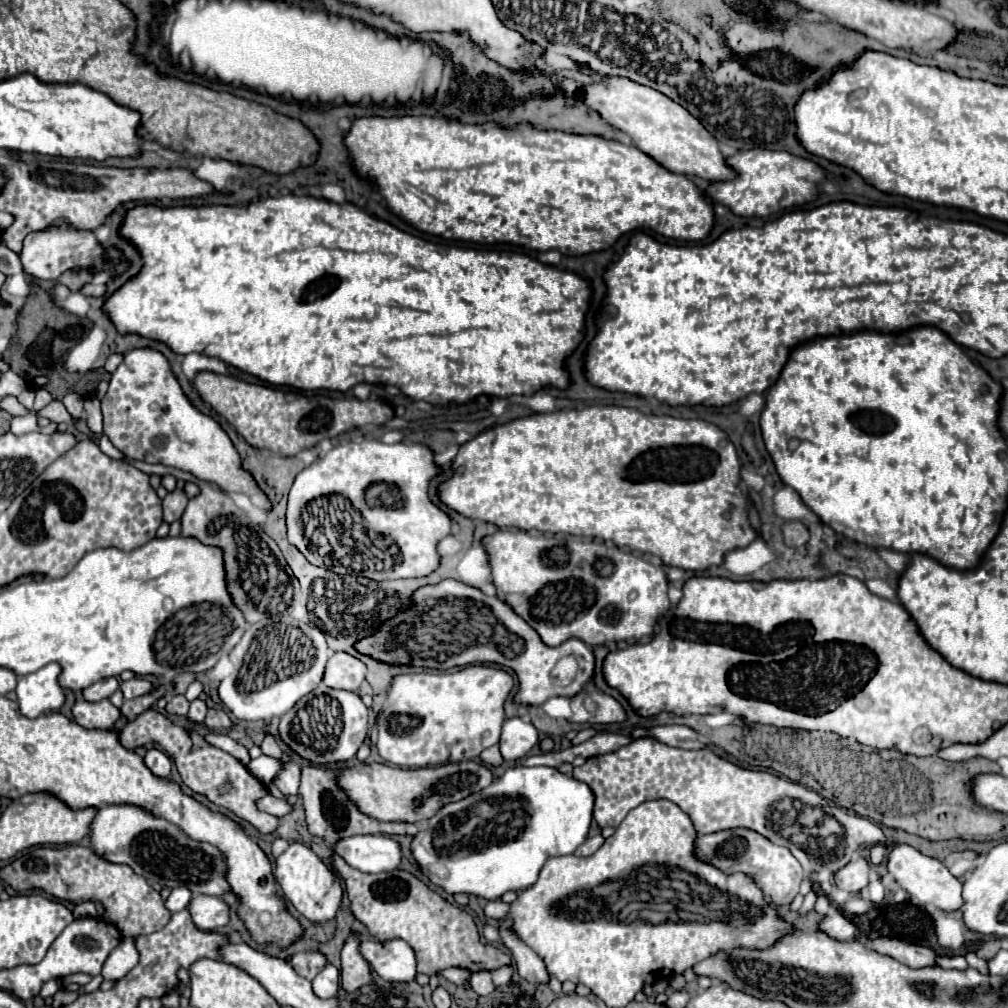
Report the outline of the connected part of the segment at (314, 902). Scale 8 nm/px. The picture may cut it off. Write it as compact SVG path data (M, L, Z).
M291 843L287 851L283 851L275 859L275 879L283 889L283 895L295 905L295 909L313 923L331 921L341 907L341 883L337 875L303 843Z

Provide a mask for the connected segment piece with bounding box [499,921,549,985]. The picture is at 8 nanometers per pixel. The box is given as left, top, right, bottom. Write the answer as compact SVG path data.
M503 921L499 931L501 931L501 937L503 937L505 945L511 949L511 955L517 963L519 975L529 983L547 985L549 983L549 973L545 969L545 963L537 957L537 953L533 953L533 949L529 949L527 945L521 945L521 941L517 941L517 937L513 937L513 933L509 929L509 921Z

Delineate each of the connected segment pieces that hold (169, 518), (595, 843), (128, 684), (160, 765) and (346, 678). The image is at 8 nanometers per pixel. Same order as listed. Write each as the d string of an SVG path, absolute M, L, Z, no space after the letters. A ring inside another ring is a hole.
M181 485L173 493L167 493L167 497L163 499L163 521L165 523L173 523L173 521L181 519L187 501L189 499L183 495Z
M597 835L597 837L589 837L589 839L577 849L577 855L593 855L603 843L605 843L605 839L603 839L601 835Z
M133 677L129 681L121 681L121 691L125 695L125 699L135 699L139 695L145 695L151 691L151 681L147 681L145 677Z
M149 749L145 753L145 765L153 771L153 775L163 777L163 779L169 777L169 773L171 773L171 759L167 753L163 753L159 749Z
M333 653L327 663L327 671L323 683L331 689L343 691L359 691L365 679L365 665L349 653Z

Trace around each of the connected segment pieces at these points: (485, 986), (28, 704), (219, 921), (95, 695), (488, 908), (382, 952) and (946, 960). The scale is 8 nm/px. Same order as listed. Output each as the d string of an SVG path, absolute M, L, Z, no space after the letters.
M477 971L471 975L471 987L477 995L489 995L495 987L491 983L491 973L489 971Z
M49 663L31 675L19 677L17 683L17 703L25 717L39 717L47 711L57 711L65 703L63 689L57 685L61 667Z
M195 895L189 901L187 909L195 927L201 931L215 931L219 927L225 927L229 921L229 907L219 897Z
M109 677L109 679L103 679L103 681L97 681L93 683L91 687L87 687L83 691L83 697L85 701L101 701L101 699L107 699L111 697L111 693L119 687L119 679L117 677Z
M495 899L495 901L487 901L487 905L483 907L483 913L485 913L485 917L493 917L493 919L501 919L501 917L505 917L505 913L509 911L509 903L503 903L503 901L499 901L499 899Z
M375 939L361 941L359 951L375 973L389 983L411 983L417 975L415 953L401 939L391 939L385 943Z
M937 957L937 963L943 969L959 969L959 971L963 971L967 967L965 957Z

